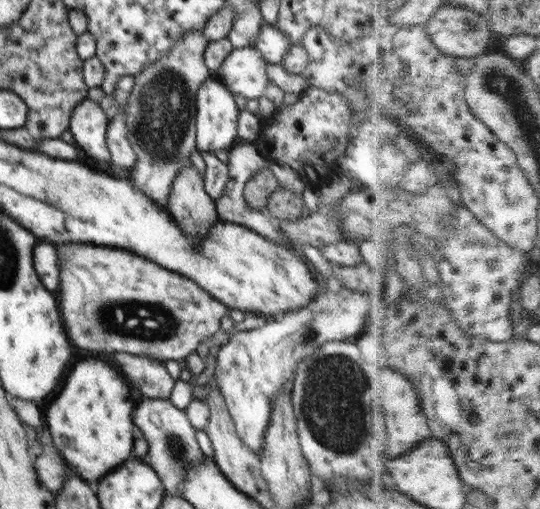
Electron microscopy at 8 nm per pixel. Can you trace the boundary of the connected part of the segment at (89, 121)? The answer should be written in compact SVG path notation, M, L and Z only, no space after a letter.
M86 98L79 103L70 116L68 130L81 150L83 159L93 163L108 162L110 152L106 144L106 130L109 122L100 103Z

